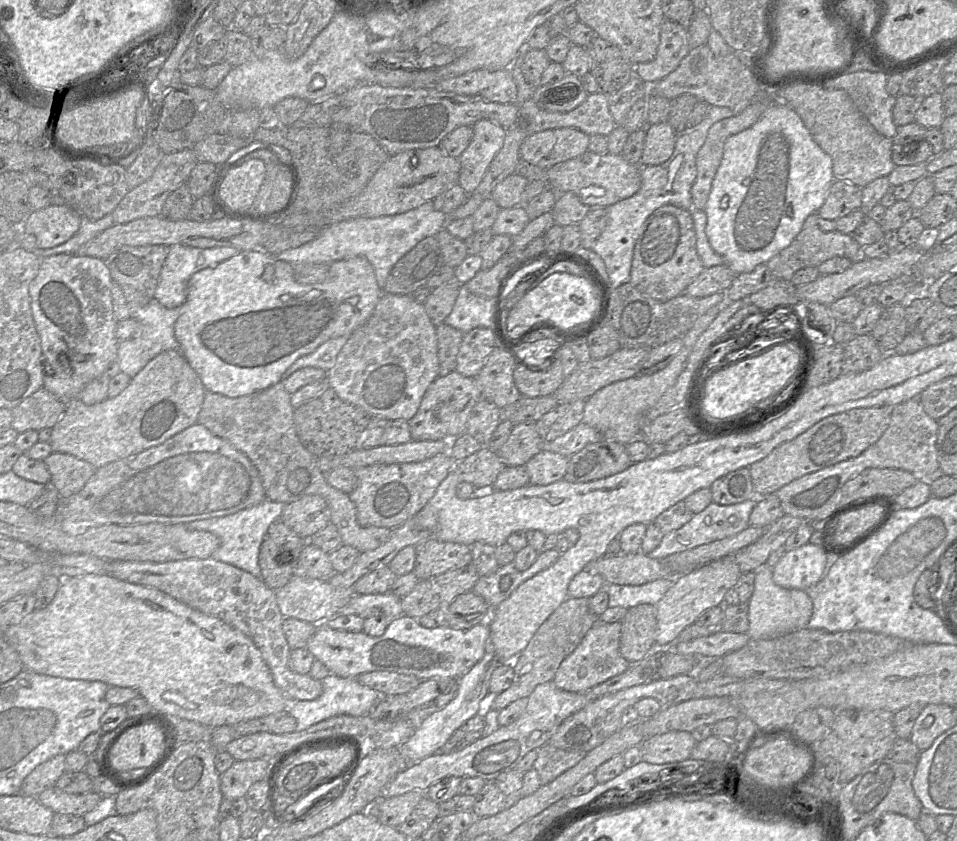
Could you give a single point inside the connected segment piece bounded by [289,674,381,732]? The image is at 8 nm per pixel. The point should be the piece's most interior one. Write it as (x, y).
(341, 696)

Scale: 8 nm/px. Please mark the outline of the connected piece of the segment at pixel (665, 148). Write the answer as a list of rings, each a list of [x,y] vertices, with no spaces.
[[[667,122],[647,125],[640,166],[656,166],[666,162],[673,154],[677,133]]]

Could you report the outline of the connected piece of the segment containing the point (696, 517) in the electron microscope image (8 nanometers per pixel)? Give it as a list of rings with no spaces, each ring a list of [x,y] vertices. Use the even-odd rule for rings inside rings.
[[[757,497],[732,505],[720,505],[712,501],[703,511],[694,514],[682,527],[664,534],[659,546],[648,556],[661,560],[671,554],[734,536],[750,526],[749,518],[756,503]]]

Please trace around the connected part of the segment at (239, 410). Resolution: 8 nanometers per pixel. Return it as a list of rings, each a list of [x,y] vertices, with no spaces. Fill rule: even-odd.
[[[282,382],[264,390],[234,398],[206,391],[198,422],[248,457],[259,472],[266,499],[287,504],[307,495],[321,496],[327,502],[331,512],[330,522],[336,526],[343,544],[354,547],[360,553],[378,548],[388,540],[392,529],[361,526],[357,521],[356,506],[349,496],[327,483],[318,466],[318,458],[311,454],[298,438],[293,419],[294,408],[291,405],[290,397],[291,394],[286,391]]]

